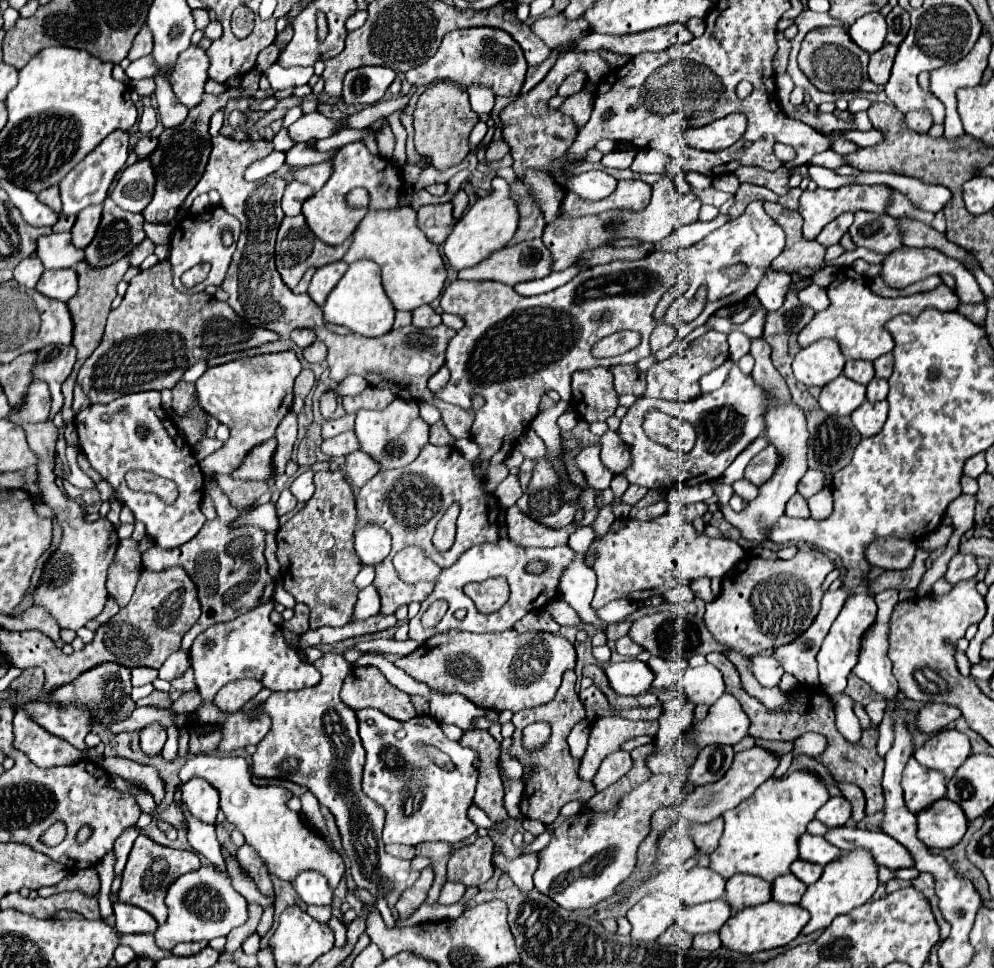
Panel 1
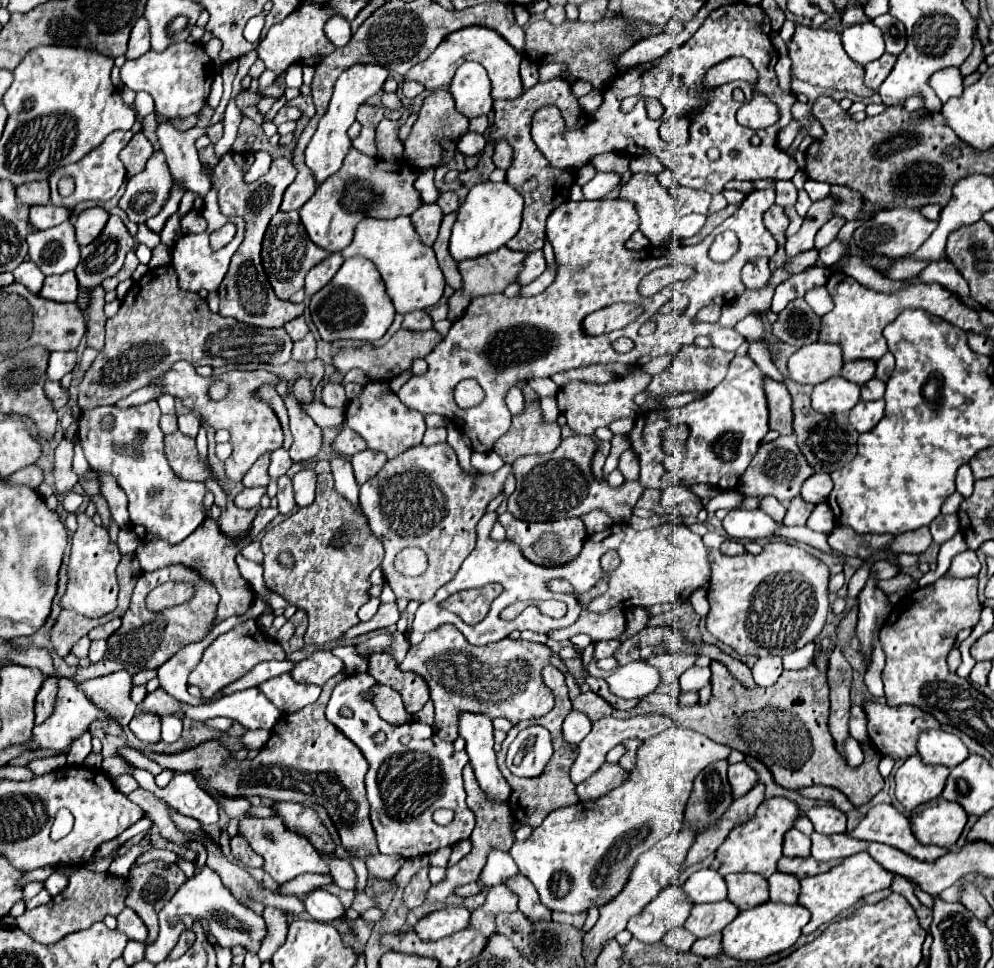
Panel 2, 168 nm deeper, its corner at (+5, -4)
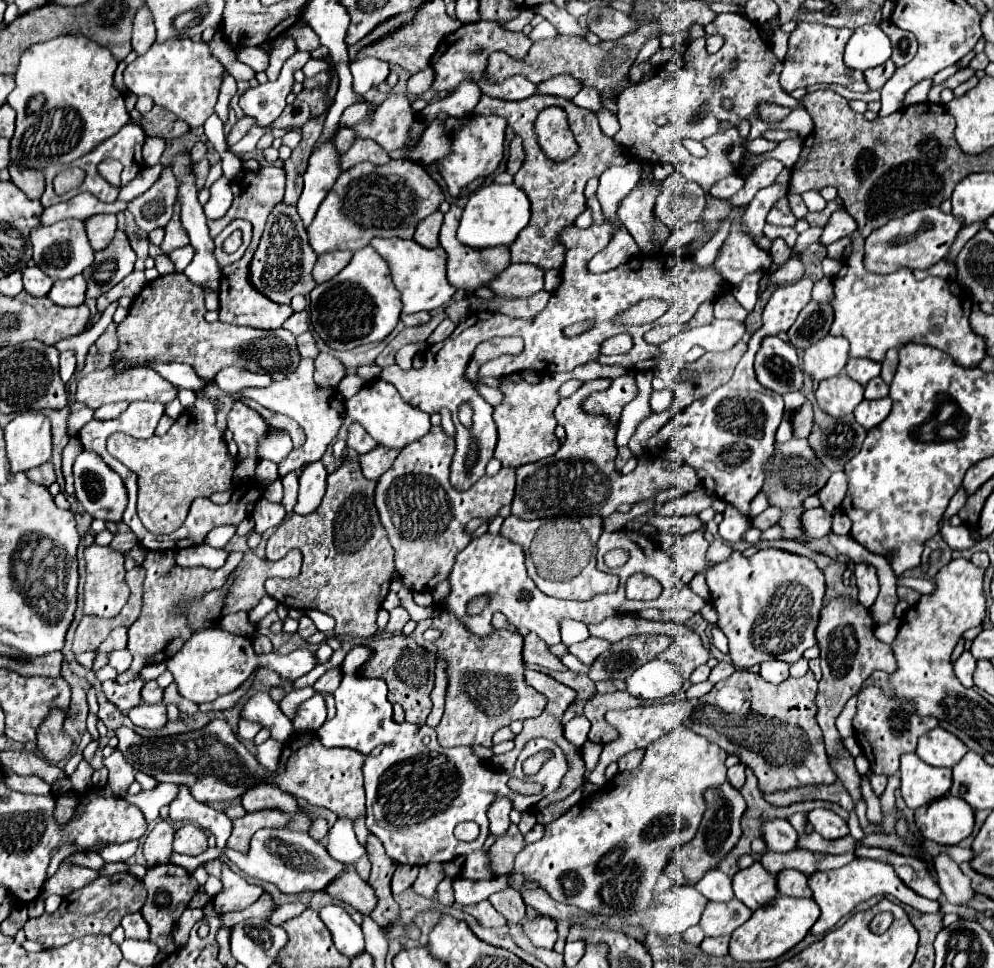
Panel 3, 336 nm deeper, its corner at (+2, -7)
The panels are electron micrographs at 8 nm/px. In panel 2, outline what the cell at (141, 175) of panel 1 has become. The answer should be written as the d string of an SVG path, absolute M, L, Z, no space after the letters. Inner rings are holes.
M158 150L146 164L146 168L128 178L126 192L120 198L118 206L128 214L130 222L146 222L150 216L158 214L168 198L172 186L172 176L164 154Z

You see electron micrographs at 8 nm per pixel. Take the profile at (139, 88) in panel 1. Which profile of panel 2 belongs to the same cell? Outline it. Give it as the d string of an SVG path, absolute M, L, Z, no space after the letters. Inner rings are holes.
M138 92L136 94L136 100L134 100L134 110L142 118L148 116L150 112L154 112L154 100L152 100L152 96L148 96L146 92Z

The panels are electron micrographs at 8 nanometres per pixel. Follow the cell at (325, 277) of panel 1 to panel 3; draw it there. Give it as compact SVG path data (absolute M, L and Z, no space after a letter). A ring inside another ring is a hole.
M333 251L333 253L325 253L319 255L315 267L313 267L313 279L317 283L325 283L331 277L335 277L351 259L351 251Z

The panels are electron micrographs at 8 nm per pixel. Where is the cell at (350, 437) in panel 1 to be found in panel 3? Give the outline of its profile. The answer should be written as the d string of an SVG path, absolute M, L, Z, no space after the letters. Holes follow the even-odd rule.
M351 423L349 425L349 435L347 435L347 445L353 451L357 451L359 455L363 455L363 453L369 453L371 449L375 449L377 441L363 427L359 427L359 423Z

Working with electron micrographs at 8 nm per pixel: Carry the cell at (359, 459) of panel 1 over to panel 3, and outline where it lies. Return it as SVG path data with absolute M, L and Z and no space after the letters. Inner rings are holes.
M375 447L373 451L365 453L359 457L361 461L361 469L363 469L363 475L367 479L379 479L395 461L395 457L399 455L397 449L391 449L391 447Z

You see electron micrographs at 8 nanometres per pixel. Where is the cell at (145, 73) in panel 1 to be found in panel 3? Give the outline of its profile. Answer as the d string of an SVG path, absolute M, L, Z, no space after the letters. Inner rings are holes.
M175 37L167 39L165 43L153 43L147 53L139 55L123 71L125 85L131 93L149 95L155 105L161 105L167 111L175 113L189 125L189 129L201 127L213 113L223 75L225 67L211 53L209 45L203 41L195 43L189 37Z

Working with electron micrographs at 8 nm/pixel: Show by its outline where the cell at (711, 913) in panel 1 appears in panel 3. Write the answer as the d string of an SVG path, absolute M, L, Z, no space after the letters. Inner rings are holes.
M731 899L727 903L709 903L703 911L703 919L699 925L707 937L731 935L751 917L751 913L753 911L739 899Z

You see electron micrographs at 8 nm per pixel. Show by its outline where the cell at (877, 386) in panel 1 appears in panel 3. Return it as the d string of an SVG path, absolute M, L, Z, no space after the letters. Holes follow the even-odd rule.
M875 377L865 385L865 399L881 399L887 395L889 395L889 385L881 377Z

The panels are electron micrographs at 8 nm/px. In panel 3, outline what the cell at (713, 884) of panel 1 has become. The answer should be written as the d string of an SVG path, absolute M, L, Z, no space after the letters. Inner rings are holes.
M711 869L703 879L695 885L709 901L729 901L733 897L731 879L719 869Z

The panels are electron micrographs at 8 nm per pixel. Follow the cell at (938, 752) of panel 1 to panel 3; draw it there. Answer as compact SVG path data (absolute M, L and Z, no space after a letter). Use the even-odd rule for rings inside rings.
M935 727L919 737L919 745L917 745L915 753L927 765L953 767L967 751L969 751L967 745L959 737L955 737L953 733L941 729L941 727Z

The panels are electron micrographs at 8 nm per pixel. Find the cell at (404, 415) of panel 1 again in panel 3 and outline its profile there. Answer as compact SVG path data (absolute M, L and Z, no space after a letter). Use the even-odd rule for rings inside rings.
M383 379L367 383L357 395L353 395L351 399L345 401L345 407L347 407L347 415L351 419L359 421L365 427L365 431L379 445L385 445L385 447L403 449L413 439L419 439L421 435L429 433L429 427L431 427L429 413L405 403L403 397L399 395L399 391L391 383L387 383Z

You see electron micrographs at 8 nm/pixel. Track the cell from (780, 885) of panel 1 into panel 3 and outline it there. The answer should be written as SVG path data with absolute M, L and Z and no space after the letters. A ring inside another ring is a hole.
M783 869L777 875L777 889L787 897L811 897L811 889L807 885L807 875L797 869Z

